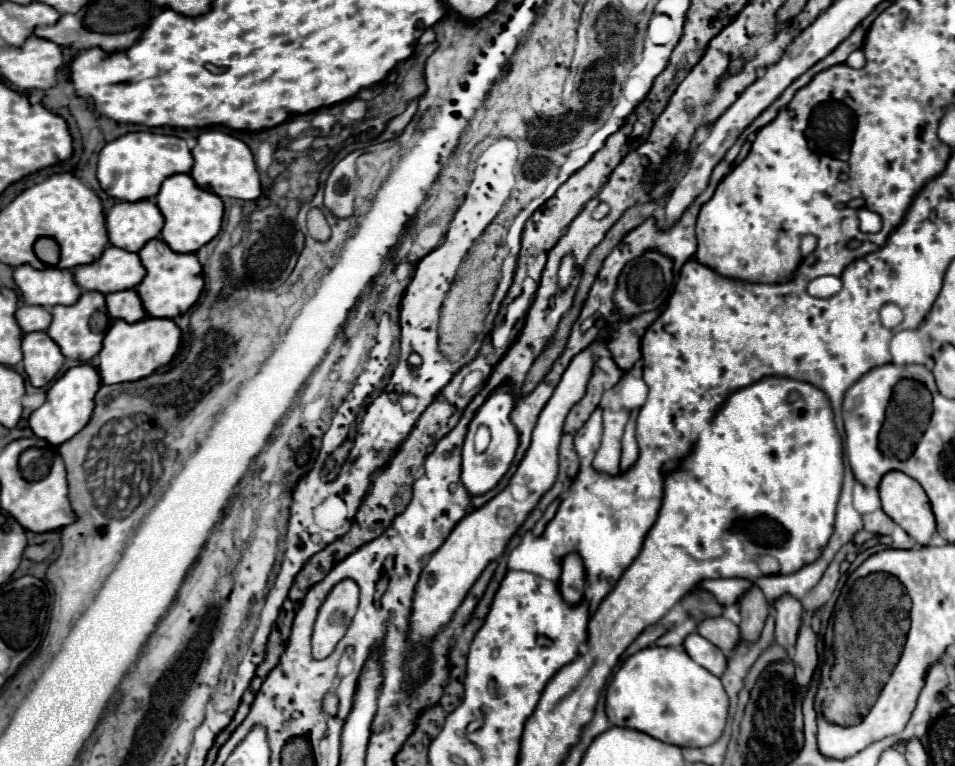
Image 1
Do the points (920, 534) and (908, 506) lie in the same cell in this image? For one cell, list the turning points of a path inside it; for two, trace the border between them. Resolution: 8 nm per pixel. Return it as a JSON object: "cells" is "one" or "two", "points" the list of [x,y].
{"cells":"one","points":[[922,522]]}

